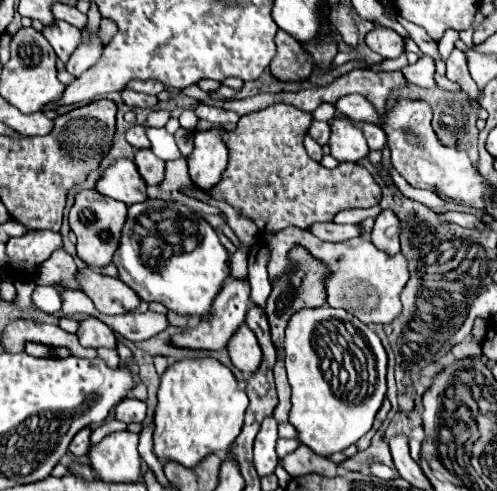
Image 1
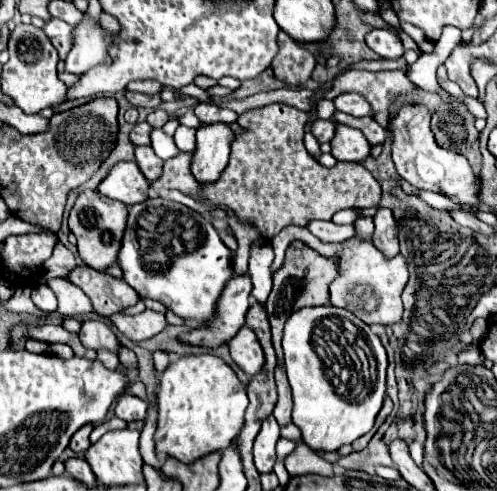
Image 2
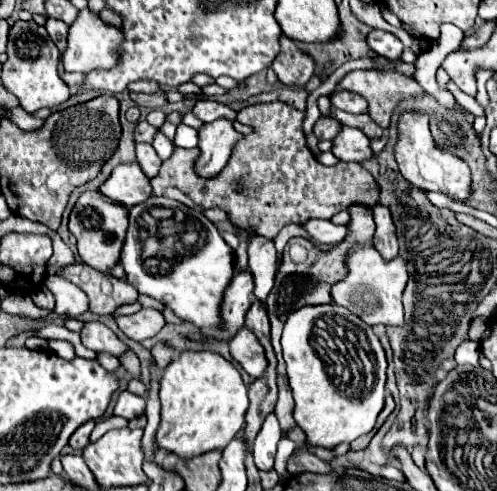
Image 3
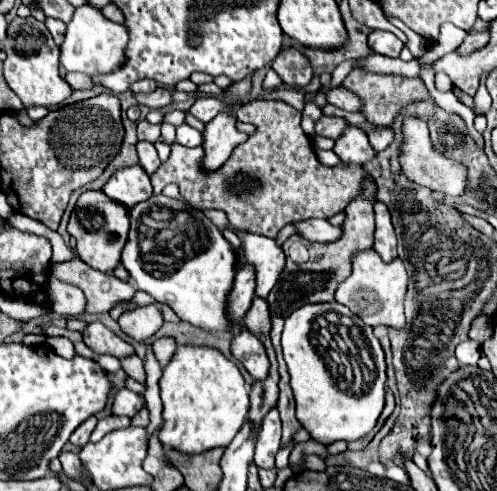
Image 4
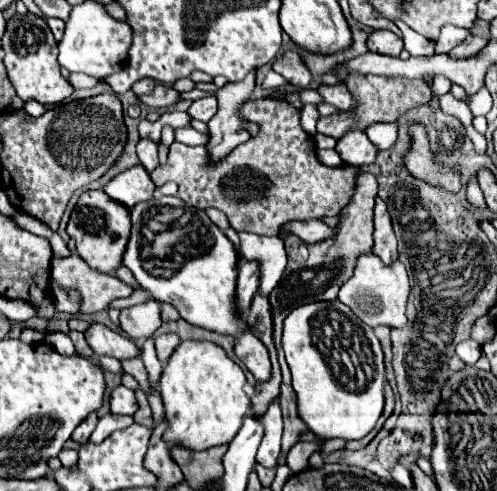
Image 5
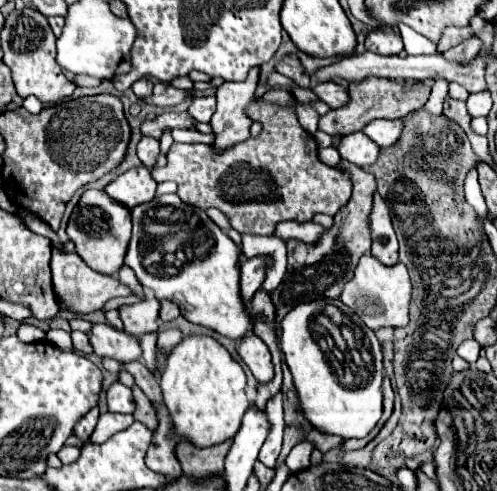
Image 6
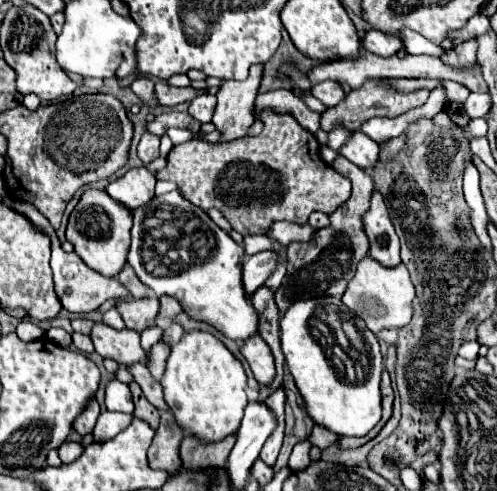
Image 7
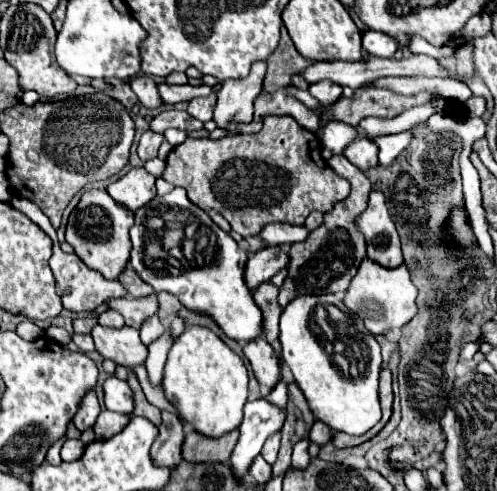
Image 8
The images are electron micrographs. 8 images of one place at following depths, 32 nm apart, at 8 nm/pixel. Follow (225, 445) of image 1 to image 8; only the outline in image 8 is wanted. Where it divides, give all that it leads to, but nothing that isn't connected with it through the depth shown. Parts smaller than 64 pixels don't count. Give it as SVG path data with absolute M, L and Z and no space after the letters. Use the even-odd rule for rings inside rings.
M188 326L178 340L172 344L166 360L166 372L164 372L164 394L166 398L176 404L180 418L190 422L198 432L206 436L222 436L234 428L240 426L242 420L242 408L248 398L248 368L244 360L218 338L216 332L212 332L206 326Z

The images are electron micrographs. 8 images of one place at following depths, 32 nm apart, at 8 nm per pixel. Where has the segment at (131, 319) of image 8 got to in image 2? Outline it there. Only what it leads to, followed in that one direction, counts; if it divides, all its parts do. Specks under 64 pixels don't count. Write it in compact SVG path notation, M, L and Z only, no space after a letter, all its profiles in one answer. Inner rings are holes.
M144 310L136 316L126 316L126 314L114 314L110 316L110 320L116 324L116 328L130 340L134 342L142 342L148 340L152 336L156 336L164 326L166 326L166 318L164 314L158 314L154 310Z

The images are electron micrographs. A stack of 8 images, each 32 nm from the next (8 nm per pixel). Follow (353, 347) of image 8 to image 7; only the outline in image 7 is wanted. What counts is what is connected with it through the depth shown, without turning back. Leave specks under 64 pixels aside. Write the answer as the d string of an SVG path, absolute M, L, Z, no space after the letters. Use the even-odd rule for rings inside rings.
M340 296L336 298L296 300L280 318L282 352L312 420L340 436L364 436L378 424L382 412L380 344L366 324L342 304Z

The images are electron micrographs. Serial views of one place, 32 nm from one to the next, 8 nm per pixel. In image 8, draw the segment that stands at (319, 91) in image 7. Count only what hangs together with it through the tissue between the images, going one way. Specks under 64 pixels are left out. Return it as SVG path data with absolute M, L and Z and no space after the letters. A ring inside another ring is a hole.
M324 80L324 82L316 82L316 84L310 84L308 92L322 104L334 104L340 96L342 96L342 86L338 84L332 84L330 80Z

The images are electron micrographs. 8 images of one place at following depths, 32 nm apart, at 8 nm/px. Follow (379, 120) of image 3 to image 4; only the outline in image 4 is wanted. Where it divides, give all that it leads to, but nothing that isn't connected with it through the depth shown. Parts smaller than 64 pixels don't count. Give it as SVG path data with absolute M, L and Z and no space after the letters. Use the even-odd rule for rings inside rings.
M352 70L342 82L342 86L346 86L364 102L360 112L370 124L392 124L402 108L406 108L412 102L420 102L428 98L428 90L424 82L418 82L418 78L404 78L404 76L380 76L372 72Z

